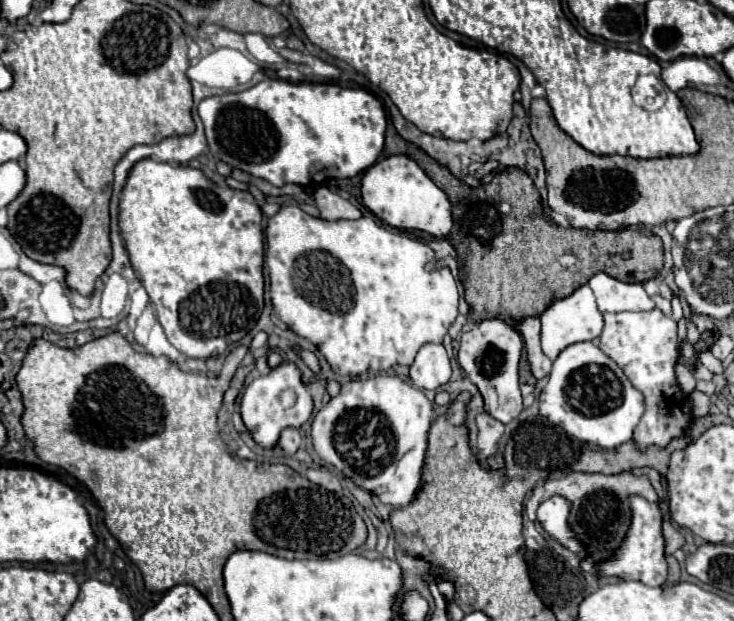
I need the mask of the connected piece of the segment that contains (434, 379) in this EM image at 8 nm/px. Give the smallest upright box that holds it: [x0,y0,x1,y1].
[409,343,451,389]

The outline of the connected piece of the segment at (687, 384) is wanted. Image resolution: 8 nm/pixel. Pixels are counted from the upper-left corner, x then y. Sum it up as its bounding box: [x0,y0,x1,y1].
[675,363,695,395]

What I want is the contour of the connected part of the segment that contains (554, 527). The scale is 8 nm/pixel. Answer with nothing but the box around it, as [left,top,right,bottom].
[537,497,583,557]

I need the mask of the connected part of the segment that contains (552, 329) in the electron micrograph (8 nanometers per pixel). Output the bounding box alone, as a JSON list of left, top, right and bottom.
[539,285,603,361]

